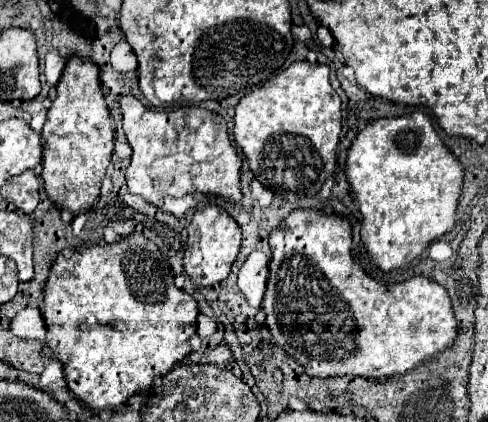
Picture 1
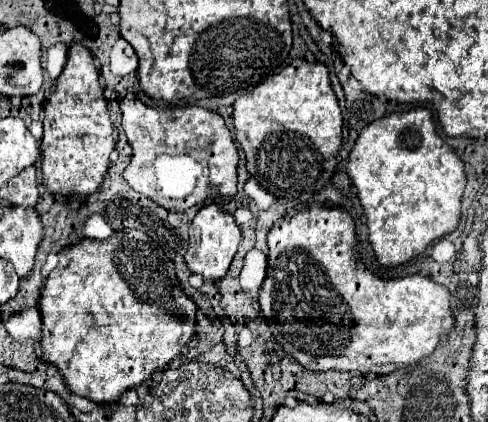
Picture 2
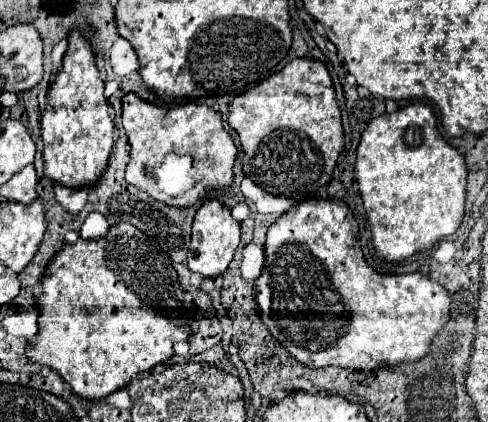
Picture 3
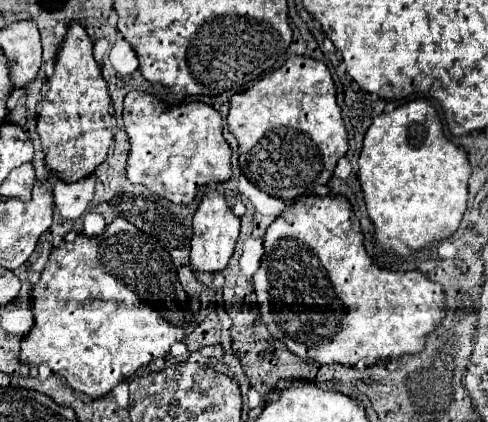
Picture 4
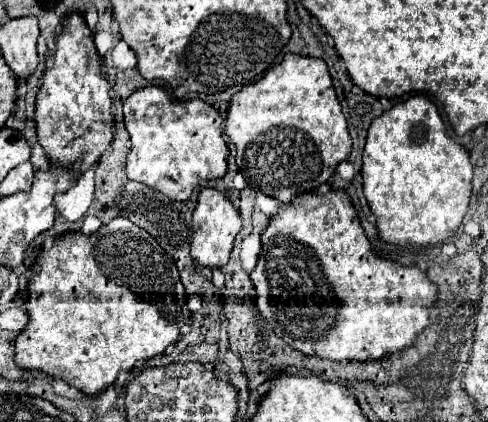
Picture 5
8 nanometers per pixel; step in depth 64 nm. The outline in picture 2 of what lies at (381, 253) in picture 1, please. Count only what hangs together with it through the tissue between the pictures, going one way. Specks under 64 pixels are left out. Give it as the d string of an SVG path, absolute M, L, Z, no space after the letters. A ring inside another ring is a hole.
M416 106L402 114L388 114L364 126L350 152L348 176L358 188L358 198L370 230L370 244L382 266L400 266L412 260L414 256L422 254L428 244L452 234L460 224L462 194L466 186L464 162L436 134L432 112L424 106Z

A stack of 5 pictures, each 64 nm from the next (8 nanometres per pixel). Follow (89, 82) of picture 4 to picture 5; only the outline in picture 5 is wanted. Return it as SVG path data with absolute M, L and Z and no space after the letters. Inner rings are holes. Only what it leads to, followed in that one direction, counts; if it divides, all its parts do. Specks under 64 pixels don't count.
M70 12L62 22L62 34L54 40L54 64L44 70L36 96L38 142L46 156L58 164L74 164L82 158L86 172L112 142L114 118L110 112L110 84L102 74L102 58L94 46L94 34L78 12Z

